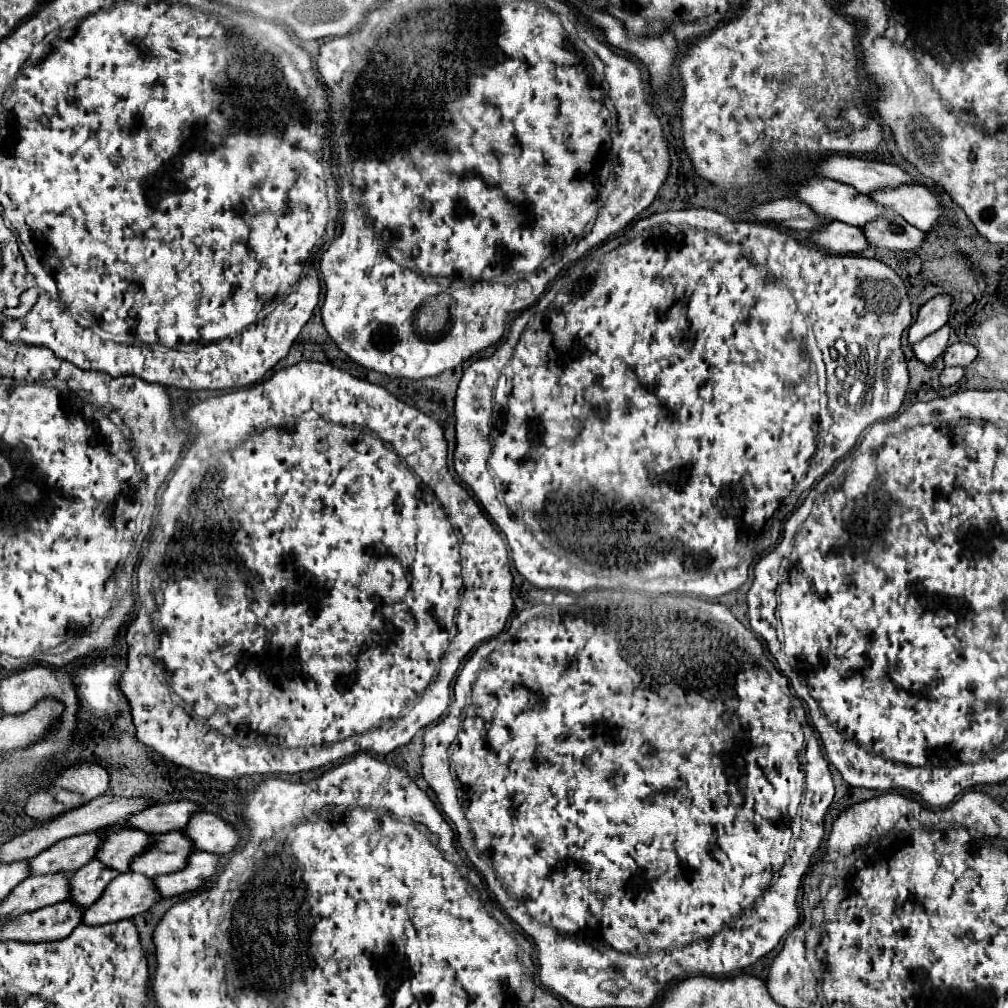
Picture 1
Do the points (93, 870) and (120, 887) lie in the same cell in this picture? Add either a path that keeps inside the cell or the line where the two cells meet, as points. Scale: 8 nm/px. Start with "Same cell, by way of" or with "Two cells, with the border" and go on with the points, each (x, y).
Two cells, with the border (85, 908), (96, 903), (110, 884), (110, 881), (113, 881), (121, 874)

